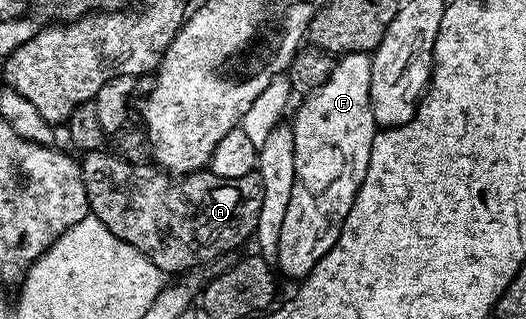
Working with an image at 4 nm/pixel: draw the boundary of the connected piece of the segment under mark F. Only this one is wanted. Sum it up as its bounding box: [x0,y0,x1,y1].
[274,51,378,281]

